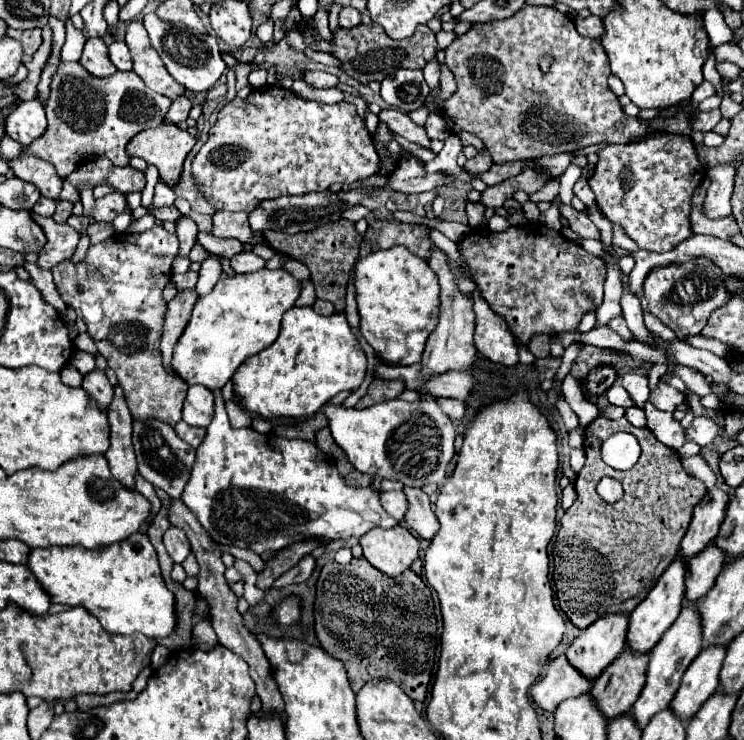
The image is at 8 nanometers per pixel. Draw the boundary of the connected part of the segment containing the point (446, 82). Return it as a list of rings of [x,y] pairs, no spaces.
[[[439,64],[439,70],[441,70],[441,82],[439,82],[439,86],[441,86],[441,94],[439,94],[439,98],[437,98],[437,108],[439,108],[439,104],[443,102],[443,100],[447,100],[453,92],[455,92],[455,80],[453,80],[453,74],[451,74],[451,70],[447,68],[447,64]]]

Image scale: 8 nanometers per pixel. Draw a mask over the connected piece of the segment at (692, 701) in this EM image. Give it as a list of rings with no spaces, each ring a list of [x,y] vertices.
[[[711,644],[701,650],[699,656],[687,668],[681,688],[671,704],[671,708],[675,708],[675,712],[679,712],[683,720],[689,720],[701,708],[701,704],[717,690],[725,654],[727,646]]]

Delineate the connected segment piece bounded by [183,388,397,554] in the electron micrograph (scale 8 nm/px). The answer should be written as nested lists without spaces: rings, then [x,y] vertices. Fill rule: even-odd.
[[[217,388],[213,394],[215,394],[215,418],[207,426],[207,434],[201,446],[197,448],[197,460],[193,464],[191,480],[183,492],[183,502],[197,516],[201,526],[215,542],[249,548],[257,554],[263,554],[263,552],[281,550],[283,546],[301,540],[301,536],[303,538],[323,536],[337,540],[349,536],[363,536],[365,530],[373,526],[381,528],[397,526],[397,520],[383,510],[379,502],[379,492],[373,488],[347,486],[335,468],[335,460],[325,456],[315,444],[305,440],[287,440],[275,434],[259,434],[253,428],[233,428],[225,412],[225,400],[221,388]],[[371,518],[375,518],[375,522],[365,524]]]

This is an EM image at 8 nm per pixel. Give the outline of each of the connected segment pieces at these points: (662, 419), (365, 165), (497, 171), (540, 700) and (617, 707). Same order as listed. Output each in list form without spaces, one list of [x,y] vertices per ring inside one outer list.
[[[647,402],[643,410],[647,414],[647,428],[657,436],[657,440],[673,450],[679,450],[685,442],[681,424],[669,412],[661,412],[651,402]]]
[[[263,86],[253,90],[245,100],[235,98],[219,112],[217,122],[209,130],[207,142],[193,158],[191,176],[203,198],[215,210],[251,212],[263,200],[321,192],[331,184],[355,184],[379,172],[381,156],[375,150],[373,138],[367,132],[355,106],[349,102],[321,104],[315,100],[297,98],[287,88]]]
[[[519,162],[519,164],[493,164],[487,172],[477,174],[477,178],[481,178],[487,186],[493,186],[493,184],[503,182],[505,178],[511,178],[511,176],[519,174],[525,164],[527,164],[527,162]]]
[[[559,656],[549,662],[547,672],[531,688],[531,698],[537,706],[547,712],[553,712],[559,702],[587,692],[589,680],[569,664],[567,656]]]
[[[623,650],[595,680],[595,696],[603,704],[603,712],[615,718],[631,710],[647,674],[649,652],[635,654]]]

